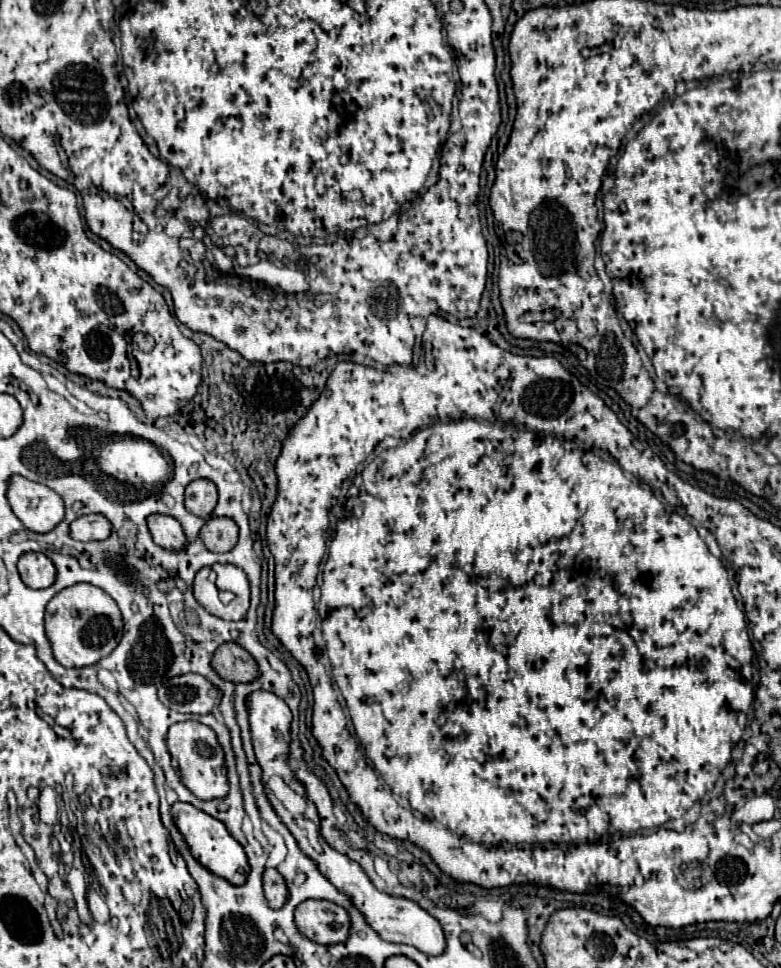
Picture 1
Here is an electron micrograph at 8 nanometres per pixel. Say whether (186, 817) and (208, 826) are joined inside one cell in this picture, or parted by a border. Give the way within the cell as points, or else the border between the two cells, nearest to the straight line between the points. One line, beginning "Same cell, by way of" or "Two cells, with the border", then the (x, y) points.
Same cell, by way of (197, 824)

